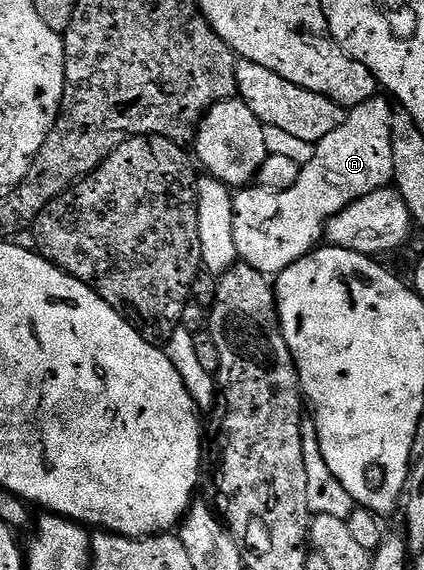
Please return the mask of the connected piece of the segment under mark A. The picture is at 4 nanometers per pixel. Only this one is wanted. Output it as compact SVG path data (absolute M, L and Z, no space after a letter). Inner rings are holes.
M374 96L363 104L352 107L346 113L343 124L335 132L327 132L323 140L316 143L311 162L300 167L297 182L286 190L266 188L241 188L233 194L233 243L240 261L260 274L276 276L291 264L306 258L318 249L325 233L325 225L343 208L355 200L376 190L386 189L393 182L393 153L391 152L391 120L394 107L385 96Z

